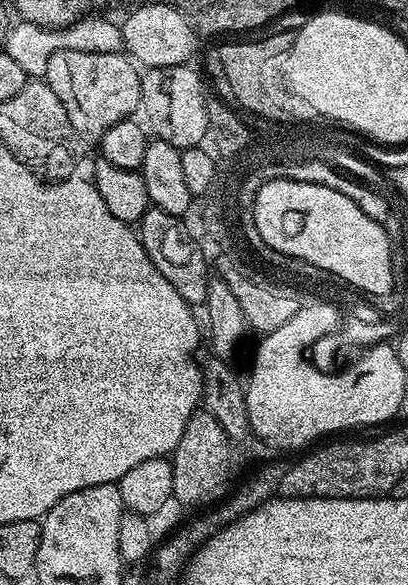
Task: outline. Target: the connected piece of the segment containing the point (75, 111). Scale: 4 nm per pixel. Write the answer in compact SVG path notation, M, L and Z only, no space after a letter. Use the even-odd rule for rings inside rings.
M59 50L59 54L51 54L51 62L47 62L47 70L43 77L46 84L55 90L59 102L63 102L63 110L67 110L67 118L71 118L71 126L77 131L82 141L100 141L103 133L115 122L123 122L134 115L133 111L141 108L141 78L138 65L128 55L121 52L111 54L91 54L83 50Z

